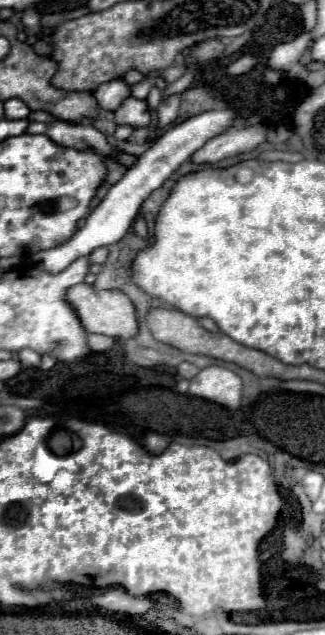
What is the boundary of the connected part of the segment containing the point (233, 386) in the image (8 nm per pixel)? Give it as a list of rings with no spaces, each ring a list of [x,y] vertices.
[[[209,365],[201,369],[189,381],[189,395],[207,399],[229,409],[237,409],[241,405],[241,393],[243,393],[241,379],[233,371],[219,365]]]

